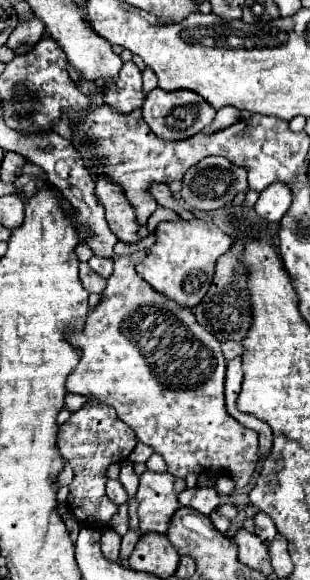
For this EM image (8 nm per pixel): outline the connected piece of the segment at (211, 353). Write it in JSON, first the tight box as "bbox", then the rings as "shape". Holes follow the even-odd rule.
{"bbox":[66,251,258,487],"shape":[[[146,251],[134,255],[120,255],[114,259],[114,273],[102,291],[102,301],[88,313],[82,333],[74,333],[68,339],[82,351],[78,367],[66,381],[66,391],[86,397],[88,403],[104,403],[116,409],[118,419],[136,431],[138,441],[150,445],[154,453],[160,453],[166,461],[166,469],[174,477],[186,473],[204,473],[208,469],[226,469],[236,487],[248,485],[258,457],[258,435],[238,421],[230,419],[224,407],[224,375],[226,359],[220,351],[220,341],[202,329],[190,309],[182,309],[178,303],[156,293],[134,269],[138,261],[146,257]],[[144,307],[156,307],[158,313],[138,313]]]}

